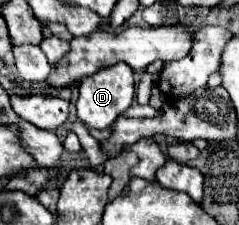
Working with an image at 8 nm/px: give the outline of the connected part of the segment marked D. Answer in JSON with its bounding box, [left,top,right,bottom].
[77,63,135,129]

